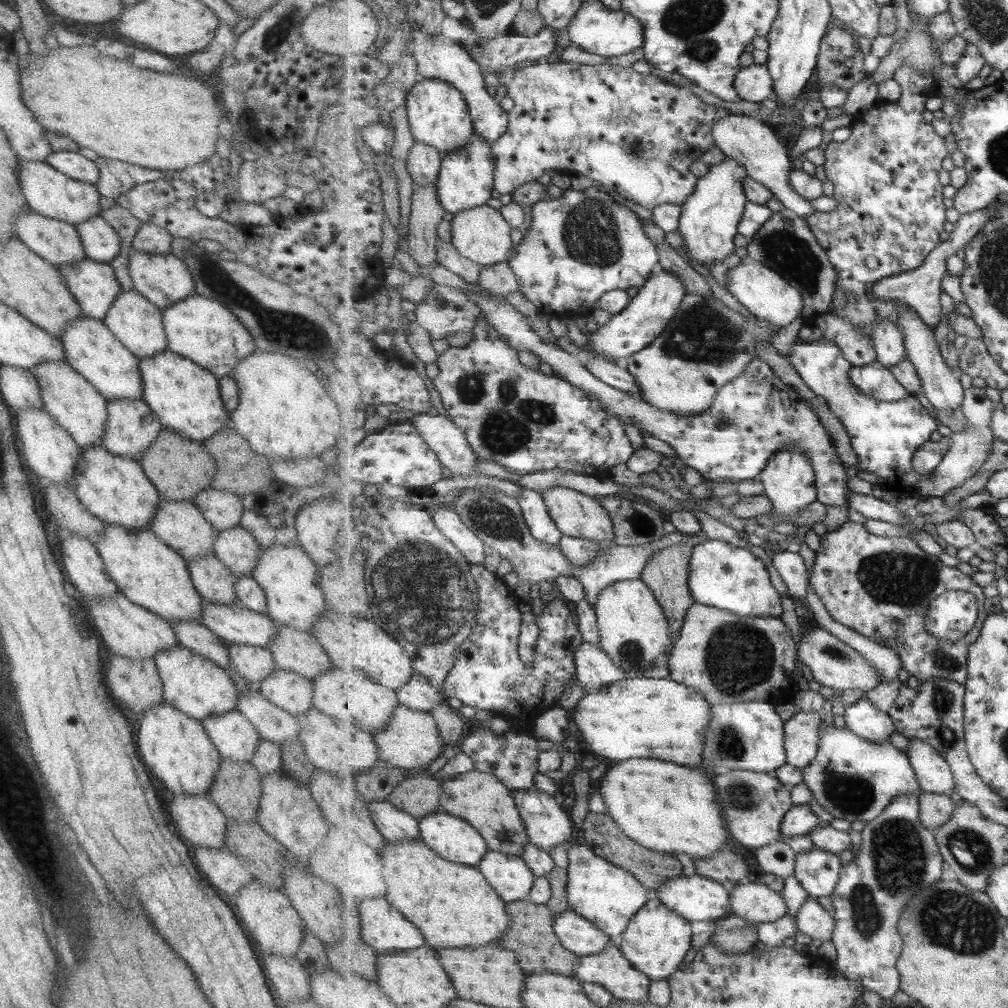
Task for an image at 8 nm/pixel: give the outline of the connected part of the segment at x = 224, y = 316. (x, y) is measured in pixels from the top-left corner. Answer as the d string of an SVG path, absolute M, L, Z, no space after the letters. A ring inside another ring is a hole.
M194 292L191 296L161 309L161 314L163 332L167 339L166 348L199 364L217 378L227 377L237 360L255 351L253 336L241 325L237 316L229 312L229 308L225 308L223 303L207 296Z

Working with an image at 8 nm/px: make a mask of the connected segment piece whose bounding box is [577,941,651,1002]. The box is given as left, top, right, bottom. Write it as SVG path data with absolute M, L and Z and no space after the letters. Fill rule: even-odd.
M614 941L607 950L578 958L577 978L605 987L616 999L648 1001L651 977L634 967Z

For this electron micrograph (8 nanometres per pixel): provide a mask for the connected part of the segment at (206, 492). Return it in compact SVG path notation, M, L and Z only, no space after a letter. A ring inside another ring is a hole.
M209 486L199 490L192 502L215 532L240 525L242 504L240 497L233 492Z

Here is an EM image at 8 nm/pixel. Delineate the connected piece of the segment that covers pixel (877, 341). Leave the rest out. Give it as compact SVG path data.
M879 317L875 320L871 338L875 350L878 352L878 361L886 367L899 365L899 362L909 356L902 330L895 323L891 323L889 319Z

